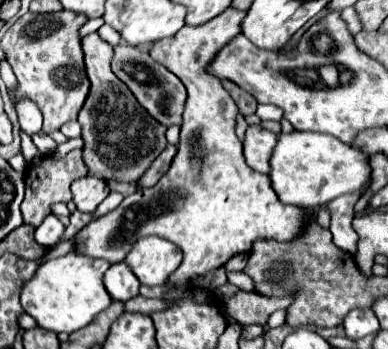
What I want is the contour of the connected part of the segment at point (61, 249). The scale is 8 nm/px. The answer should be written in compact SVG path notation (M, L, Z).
M72 241L58 243L56 247L52 247L52 249L48 251L48 255L41 260L41 263L48 261L48 259L56 259L56 257L62 257L66 255L66 253L70 253L70 251L72 251L72 247L74 247L74 243L72 243Z

